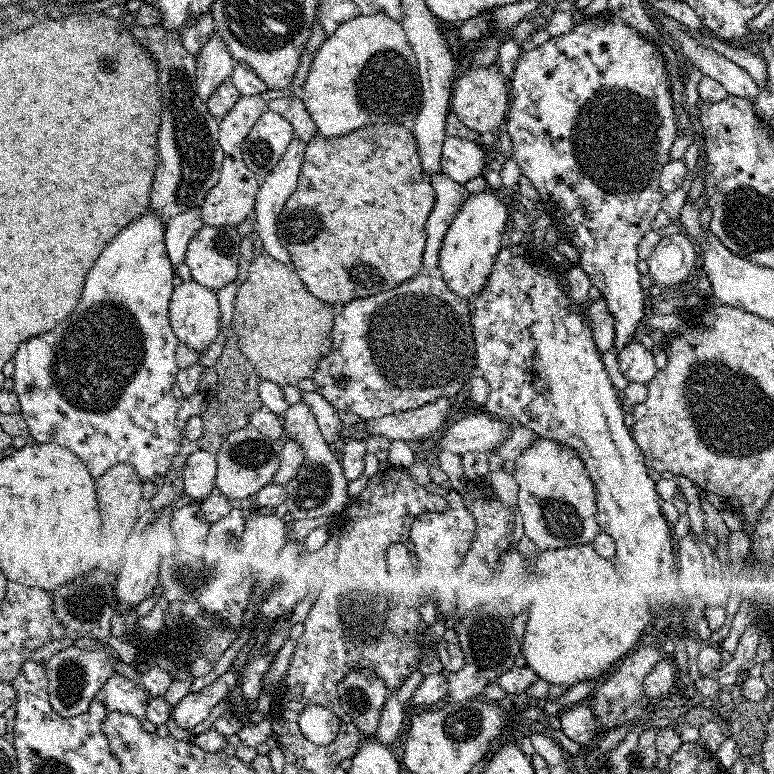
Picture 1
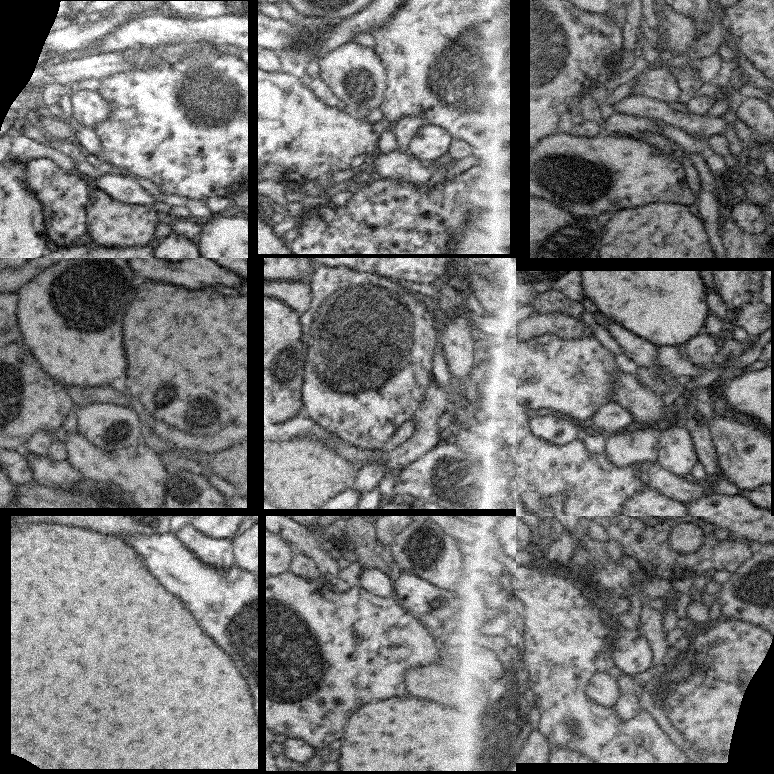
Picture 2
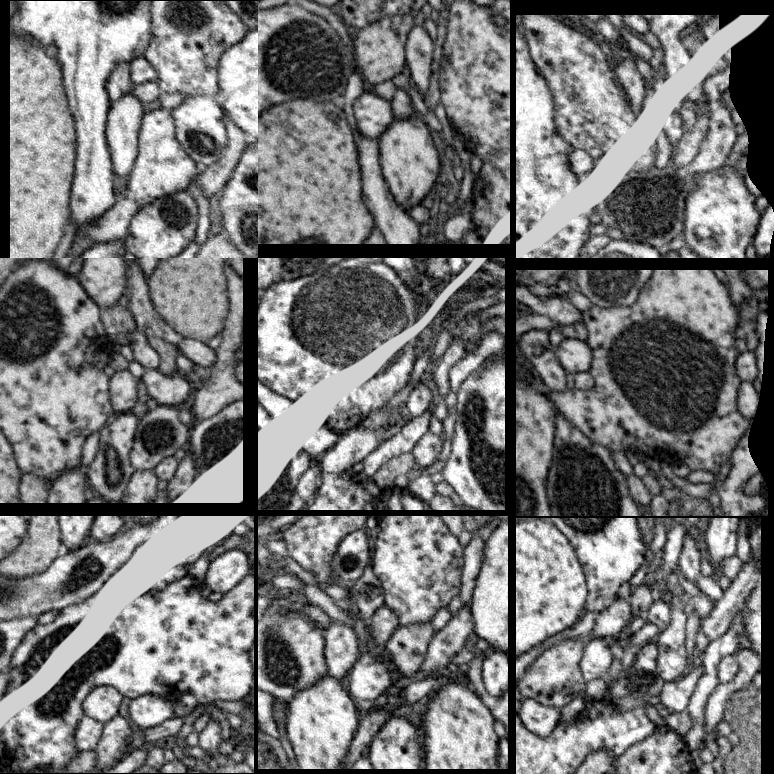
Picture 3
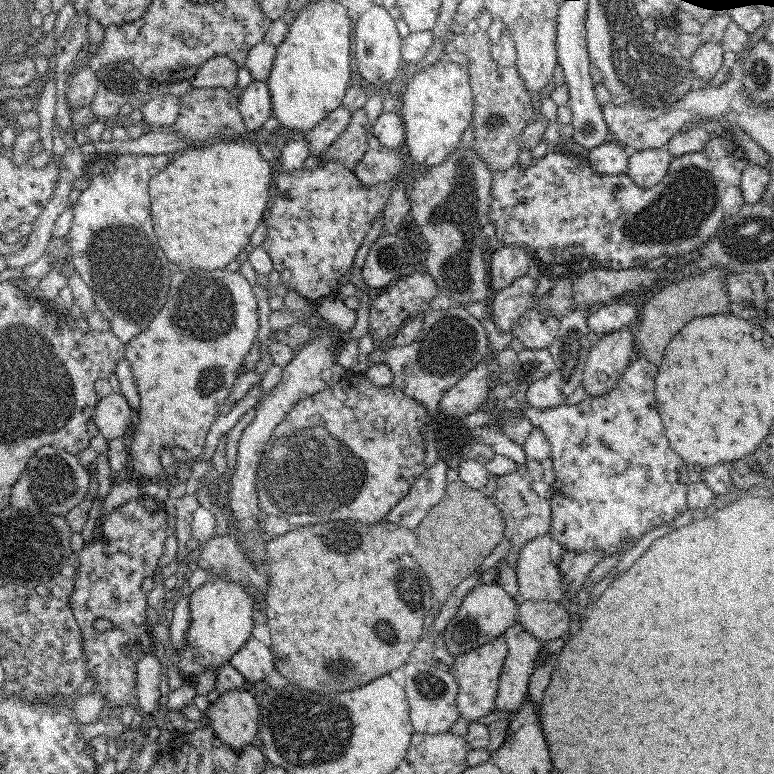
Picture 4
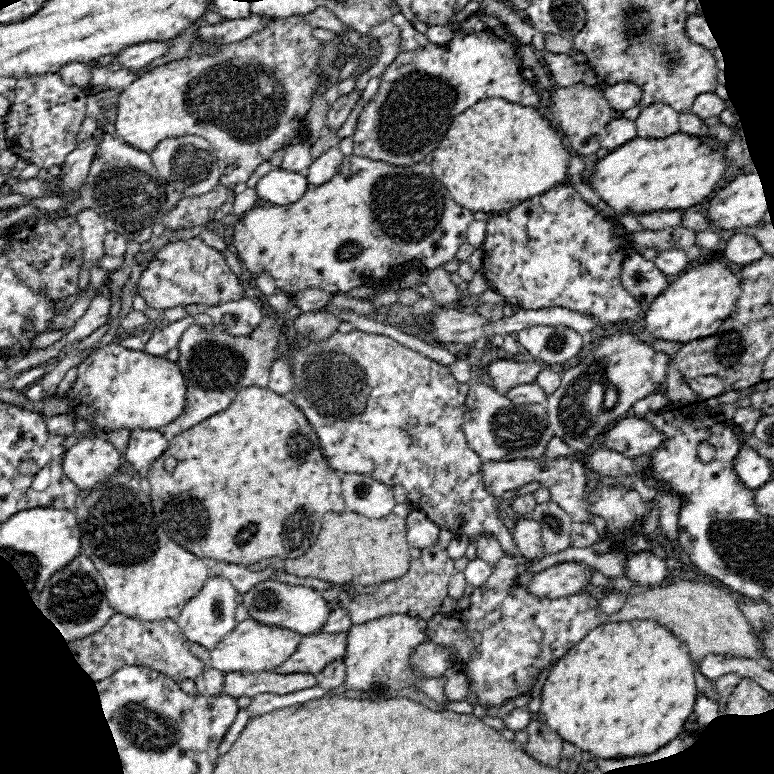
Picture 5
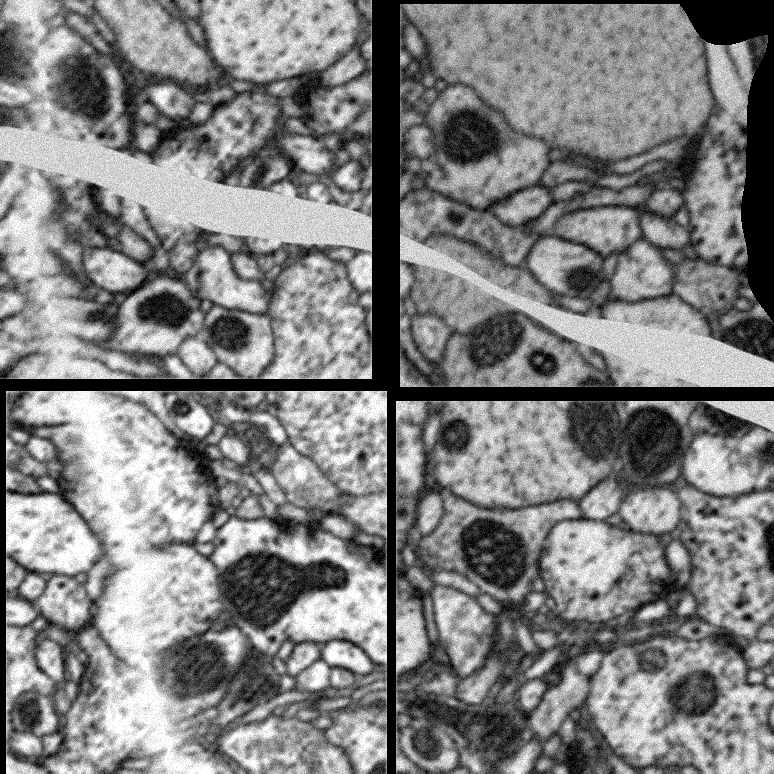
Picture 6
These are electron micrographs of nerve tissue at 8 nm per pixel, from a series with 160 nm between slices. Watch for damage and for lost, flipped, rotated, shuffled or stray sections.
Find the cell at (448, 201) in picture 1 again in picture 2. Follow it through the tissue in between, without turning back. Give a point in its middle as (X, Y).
(298, 297)

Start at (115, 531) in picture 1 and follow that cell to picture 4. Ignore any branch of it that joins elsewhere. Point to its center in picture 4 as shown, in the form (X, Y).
(705, 293)

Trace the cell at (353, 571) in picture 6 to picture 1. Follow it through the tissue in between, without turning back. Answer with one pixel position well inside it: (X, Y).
(556, 499)

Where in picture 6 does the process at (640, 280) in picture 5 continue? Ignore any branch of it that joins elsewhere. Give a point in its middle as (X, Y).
(70, 439)

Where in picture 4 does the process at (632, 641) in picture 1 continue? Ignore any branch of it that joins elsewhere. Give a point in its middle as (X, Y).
(205, 206)

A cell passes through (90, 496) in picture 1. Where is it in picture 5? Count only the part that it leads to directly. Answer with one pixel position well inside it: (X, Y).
(627, 689)

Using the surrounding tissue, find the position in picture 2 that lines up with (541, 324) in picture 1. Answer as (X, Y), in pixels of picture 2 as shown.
(366, 215)

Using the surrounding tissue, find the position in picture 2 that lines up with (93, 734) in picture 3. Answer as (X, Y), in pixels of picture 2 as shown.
(633, 717)

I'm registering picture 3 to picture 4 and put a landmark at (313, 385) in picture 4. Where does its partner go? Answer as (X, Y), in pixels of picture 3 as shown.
(373, 416)

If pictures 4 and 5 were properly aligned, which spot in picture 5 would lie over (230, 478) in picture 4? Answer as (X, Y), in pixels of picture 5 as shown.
(285, 316)

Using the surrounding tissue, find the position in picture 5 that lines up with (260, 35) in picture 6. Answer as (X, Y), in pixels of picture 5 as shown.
(618, 679)

